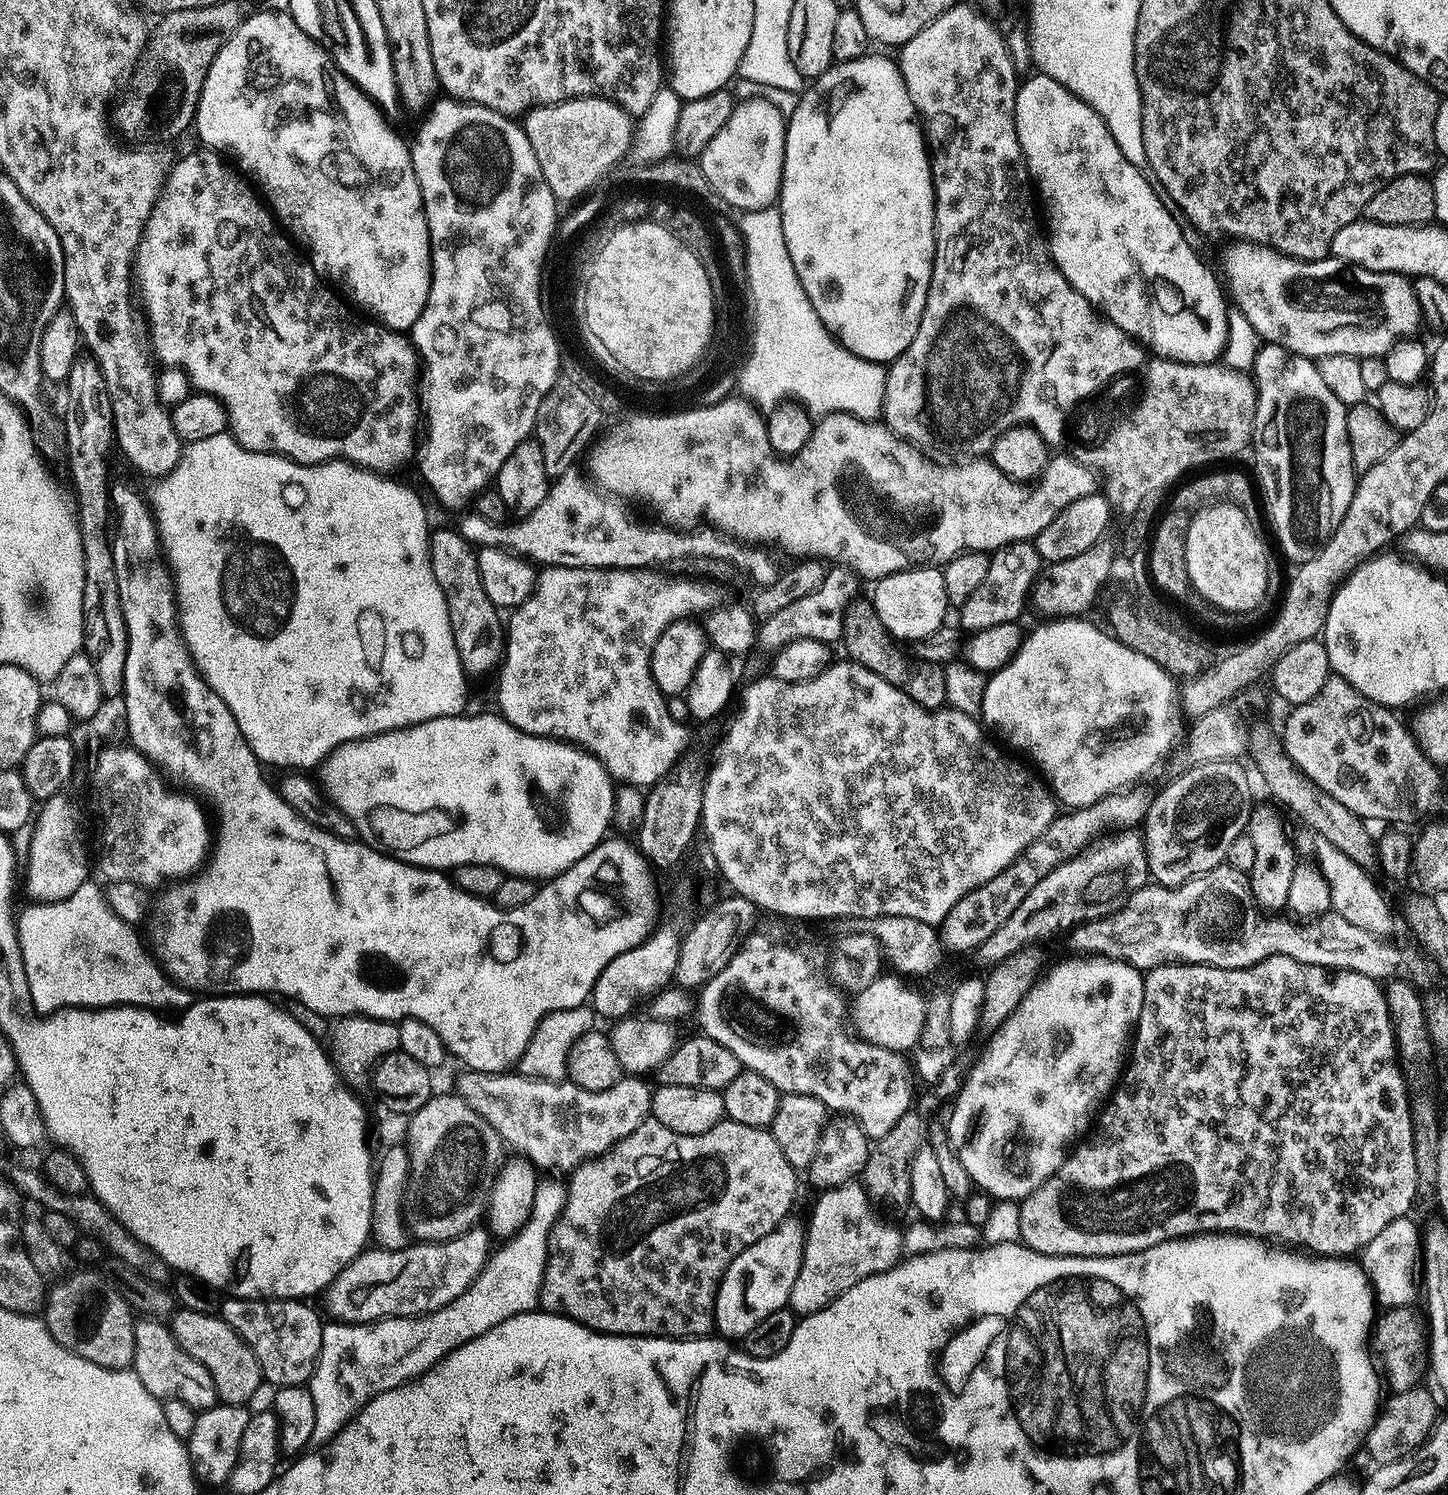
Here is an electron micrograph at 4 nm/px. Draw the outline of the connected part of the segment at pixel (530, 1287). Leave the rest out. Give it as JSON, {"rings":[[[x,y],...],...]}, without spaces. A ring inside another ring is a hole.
{"rings":[[[538,1190],[534,1194],[528,1223],[523,1224],[515,1236],[507,1237],[497,1252],[495,1249],[489,1255],[475,1282],[465,1292],[458,1294],[454,1302],[438,1310],[425,1312],[423,1316],[390,1316],[387,1320],[373,1320],[371,1324],[325,1323],[316,1369],[312,1371],[312,1379],[306,1385],[314,1398],[311,1447],[317,1449],[331,1444],[332,1439],[352,1421],[353,1416],[378,1394],[416,1379],[454,1349],[486,1334],[486,1330],[494,1330],[498,1322],[506,1322],[506,1318],[514,1318],[518,1314],[537,1311],[540,1287],[544,1281],[542,1264],[532,1257],[536,1252],[535,1246],[520,1244],[520,1240],[534,1239],[534,1224],[542,1223],[547,1216],[555,1217],[557,1212],[558,1204],[547,1200],[544,1192]],[[515,1248],[516,1257],[508,1260],[508,1255]],[[519,1280],[516,1293],[508,1292],[508,1284],[516,1284]]]}

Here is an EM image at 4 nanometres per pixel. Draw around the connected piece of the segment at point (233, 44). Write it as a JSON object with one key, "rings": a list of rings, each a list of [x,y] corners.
{"rings":[[[287,11],[256,12],[253,16],[252,13],[245,15],[238,30],[234,30],[232,37],[218,50],[214,62],[210,62],[210,70],[204,79],[200,101],[196,107],[194,132],[200,135],[200,140],[204,143],[201,145],[220,154],[229,152],[240,163],[239,171],[258,185],[259,195],[266,201],[273,217],[299,241],[302,248],[304,243],[303,251],[310,257],[313,270],[321,278],[339,289],[357,309],[360,307],[364,311],[361,313],[367,314],[373,321],[383,324],[394,332],[407,333],[414,326],[414,322],[418,322],[426,306],[426,298],[430,294],[432,247],[422,202],[422,190],[414,174],[409,145],[403,144],[399,134],[394,129],[388,128],[383,115],[385,116],[385,113],[372,103],[371,98],[336,67],[331,51],[322,47],[314,38],[310,38],[306,30],[302,30],[302,26],[298,26],[298,22],[294,22],[294,18],[289,16]]]}

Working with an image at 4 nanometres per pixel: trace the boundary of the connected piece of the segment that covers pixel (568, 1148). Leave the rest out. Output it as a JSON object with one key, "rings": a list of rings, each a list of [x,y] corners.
{"rings":[[[461,1071],[456,1080],[455,1091],[468,1103],[470,1110],[477,1112],[500,1135],[501,1140],[513,1153],[529,1161],[536,1170],[561,1168],[565,1174],[571,1173],[581,1164],[593,1161],[611,1152],[620,1140],[631,1134],[649,1115],[652,1107],[651,1087],[643,1084],[643,1079],[628,1074],[610,1090],[587,1092],[571,1082],[535,1080],[533,1076],[501,1074],[499,1072]]]}

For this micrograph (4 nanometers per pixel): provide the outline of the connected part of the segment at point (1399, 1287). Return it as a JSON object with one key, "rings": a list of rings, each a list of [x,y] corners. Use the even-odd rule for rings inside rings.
{"rings":[[[1404,1217],[1402,1219],[1396,1219],[1390,1225],[1373,1238],[1367,1246],[1361,1251],[1360,1258],[1362,1258],[1361,1269],[1369,1281],[1370,1286],[1373,1289],[1373,1295],[1375,1301],[1380,1305],[1383,1305],[1385,1309],[1409,1307],[1413,1302],[1412,1300],[1416,1296],[1416,1288],[1418,1292],[1418,1286],[1414,1284],[1414,1270],[1418,1268],[1418,1259],[1422,1248],[1422,1236],[1420,1228],[1411,1221],[1411,1217]]]}

